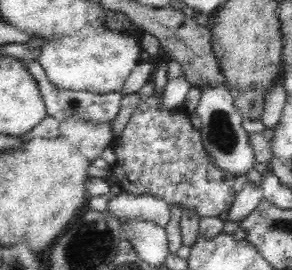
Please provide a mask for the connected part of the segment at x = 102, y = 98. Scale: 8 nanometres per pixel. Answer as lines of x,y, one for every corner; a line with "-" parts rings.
23,60
22,66
36,80
38,89
47,107
47,114
59,122
64,121
64,119
70,119
70,117
84,117
92,125
102,125
102,123
110,123
116,117
118,109
120,109
119,105
122,99
120,91
112,91
112,93
102,93
100,95
99,93
90,93
89,91
58,89
53,83
50,83
45,69
39,61

